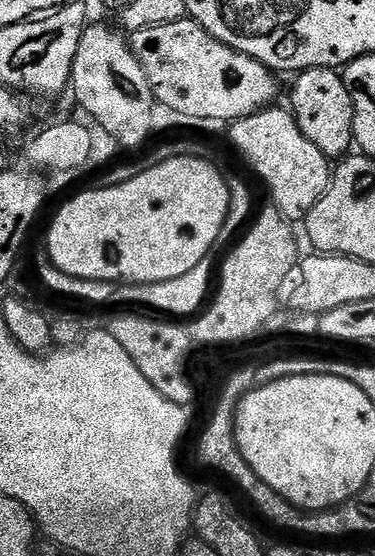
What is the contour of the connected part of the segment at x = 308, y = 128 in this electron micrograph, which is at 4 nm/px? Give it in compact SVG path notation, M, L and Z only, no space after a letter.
M309 68L297 73L293 80L289 107L302 133L328 158L345 157L355 147L354 99L343 73L336 68Z

